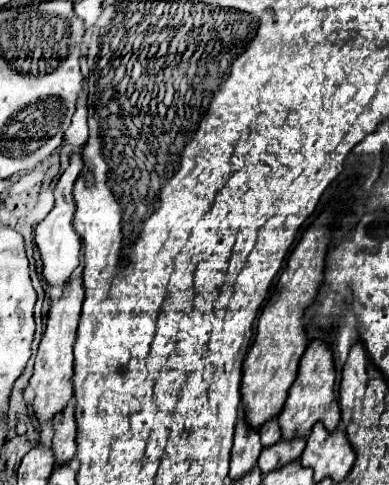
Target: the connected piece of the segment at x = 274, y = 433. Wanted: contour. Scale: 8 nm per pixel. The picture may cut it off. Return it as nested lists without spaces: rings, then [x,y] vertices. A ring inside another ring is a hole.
[[[276,417],[270,419],[270,421],[266,421],[266,423],[262,423],[262,427],[260,427],[260,439],[262,439],[264,447],[268,447],[268,445],[272,445],[272,443],[276,443],[276,441],[282,439],[282,431],[280,431],[280,425],[278,425]]]

